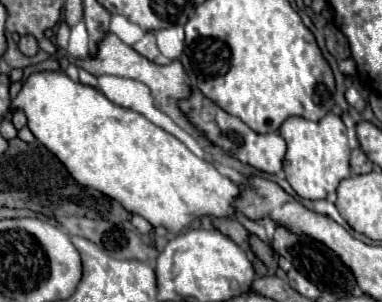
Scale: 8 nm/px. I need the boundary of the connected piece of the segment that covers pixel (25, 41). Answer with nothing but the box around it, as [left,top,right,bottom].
[19,36,39,56]

